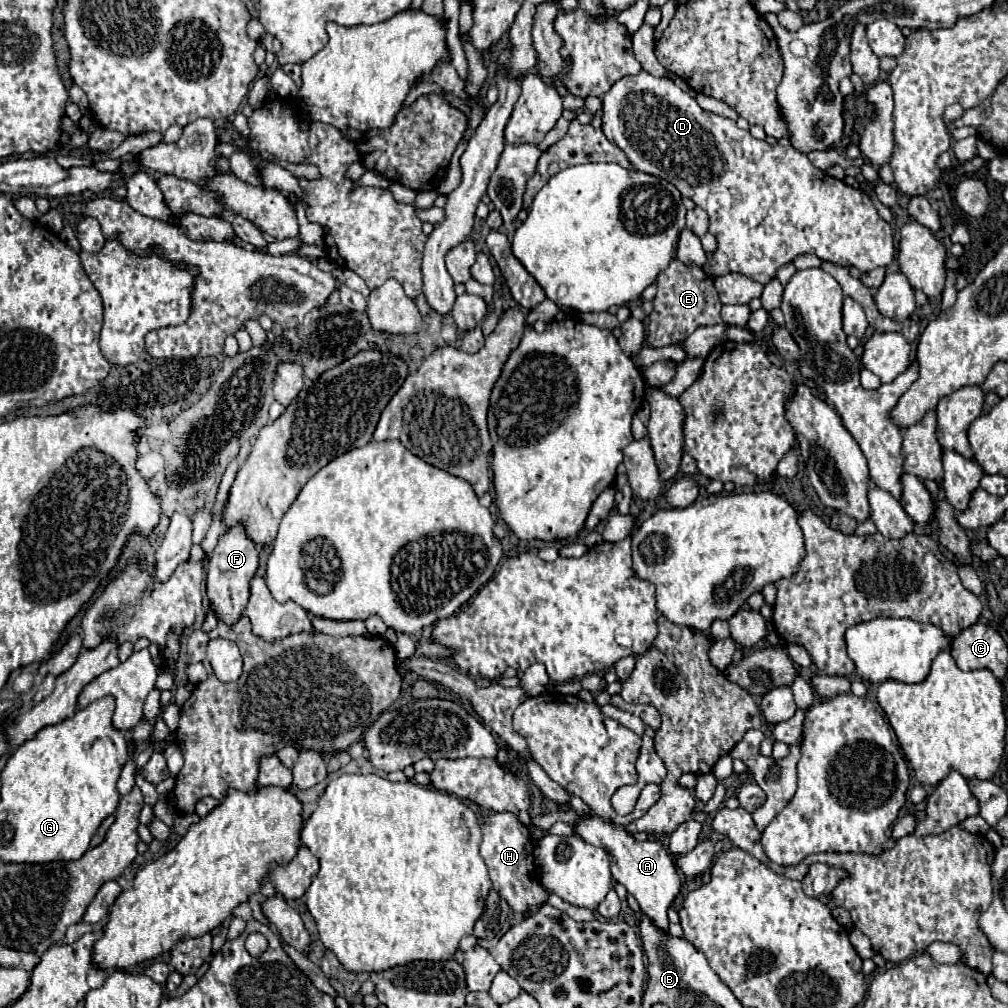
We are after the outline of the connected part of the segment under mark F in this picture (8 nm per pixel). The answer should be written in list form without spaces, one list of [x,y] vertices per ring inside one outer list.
[[[241,525],[231,527],[219,537],[219,543],[213,551],[211,561],[215,563],[213,569],[207,569],[207,597],[209,597],[211,609],[219,621],[227,625],[235,625],[247,607],[249,581],[253,579],[259,567],[257,545],[245,535],[245,529]]]

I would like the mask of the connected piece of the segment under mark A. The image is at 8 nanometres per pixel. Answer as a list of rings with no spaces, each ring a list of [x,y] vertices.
[[[597,815],[583,817],[581,823],[577,825],[577,833],[587,843],[607,851],[607,855],[611,859],[611,873],[613,873],[615,881],[621,883],[639,901],[643,915],[647,915],[659,931],[667,933],[667,929],[669,929],[667,909],[673,903],[673,899],[677,897],[677,893],[681,889],[681,881],[679,881],[679,873],[675,869],[675,861],[663,849],[663,845],[657,839],[637,843],[633,839],[633,835],[627,833],[623,827],[617,829],[617,827],[613,827],[613,823],[603,821]]]

